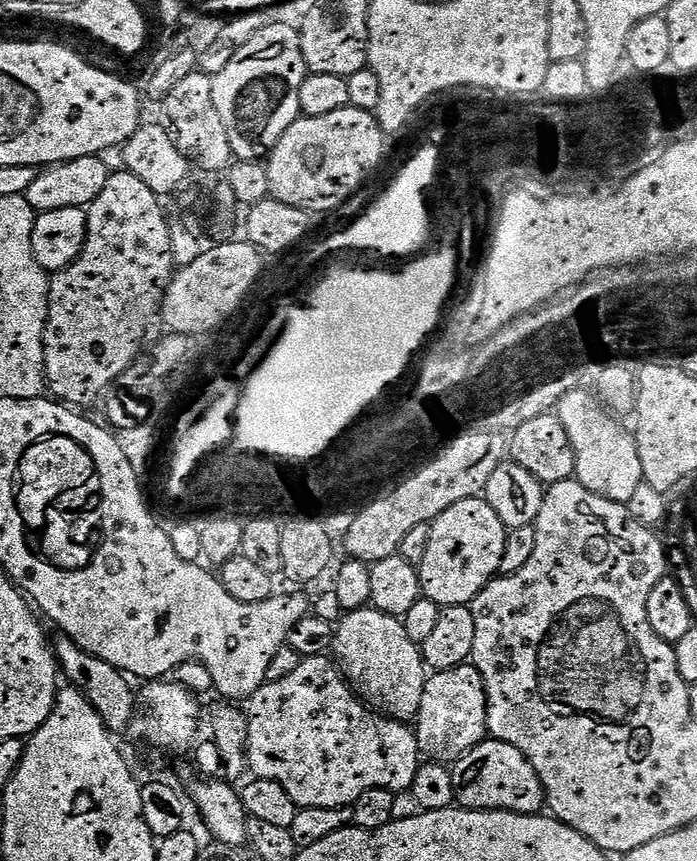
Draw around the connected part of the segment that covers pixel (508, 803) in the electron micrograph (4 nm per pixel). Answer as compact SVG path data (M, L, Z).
M486 738L451 765L456 804L472 812L517 812L537 815L545 807L544 787L530 762L514 746Z

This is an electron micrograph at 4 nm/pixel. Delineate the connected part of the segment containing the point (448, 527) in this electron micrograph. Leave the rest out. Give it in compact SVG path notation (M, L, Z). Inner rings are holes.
M487 499L463 500L432 521L430 546L426 558L419 564L420 586L423 595L435 604L471 605L472 599L488 585L500 571L502 554L508 541L508 532Z

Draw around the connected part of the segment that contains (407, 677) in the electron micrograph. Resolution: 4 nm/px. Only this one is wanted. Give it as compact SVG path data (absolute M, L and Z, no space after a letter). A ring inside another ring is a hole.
M369 606L347 611L335 629L332 652L356 695L393 720L415 721L422 706L426 665L419 645L410 638L403 621Z

